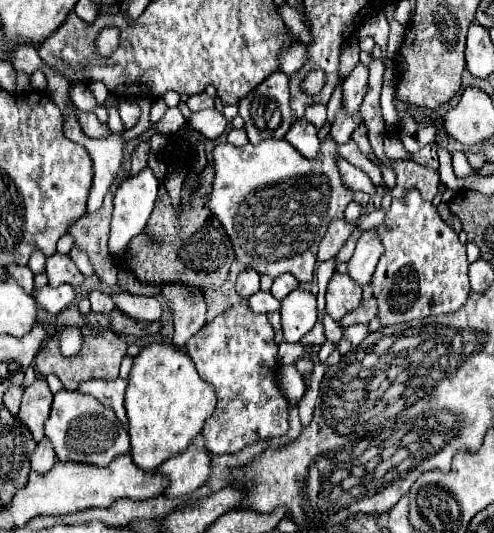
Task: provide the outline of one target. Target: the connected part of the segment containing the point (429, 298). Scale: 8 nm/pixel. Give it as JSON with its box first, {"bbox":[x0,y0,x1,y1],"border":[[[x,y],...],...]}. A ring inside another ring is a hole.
{"bbox":[372,187,470,325],"border":[[[410,187],[400,199],[392,199],[384,223],[376,227],[376,235],[384,247],[384,253],[372,277],[372,295],[378,301],[378,319],[382,325],[408,323],[414,319],[424,319],[432,313],[456,313],[464,307],[470,295],[466,247],[458,241],[456,231],[442,221],[436,207],[422,199],[416,187]]]}

